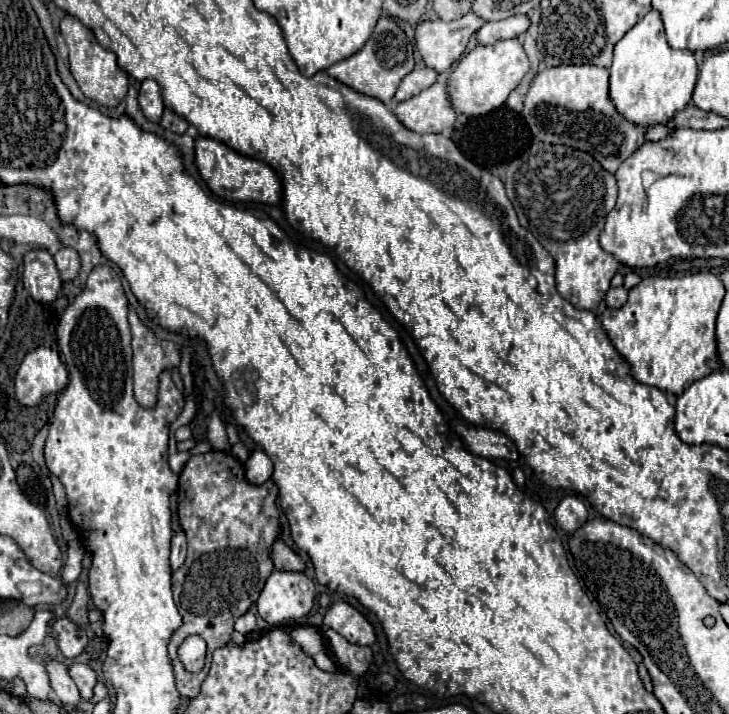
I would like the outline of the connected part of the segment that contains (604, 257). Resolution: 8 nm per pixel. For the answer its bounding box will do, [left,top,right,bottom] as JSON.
[506,142,620,310]

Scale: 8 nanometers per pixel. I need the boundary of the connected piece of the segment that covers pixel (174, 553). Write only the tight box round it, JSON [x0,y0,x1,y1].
[170,532,186,570]

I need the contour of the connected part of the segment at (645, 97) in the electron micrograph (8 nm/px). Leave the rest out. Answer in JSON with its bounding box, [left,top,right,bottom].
[610,10,698,126]

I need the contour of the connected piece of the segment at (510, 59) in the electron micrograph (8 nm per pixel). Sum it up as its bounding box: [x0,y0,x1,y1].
[446,38,528,118]

